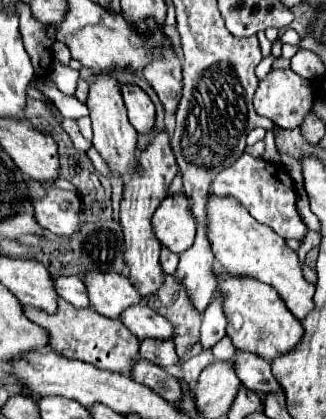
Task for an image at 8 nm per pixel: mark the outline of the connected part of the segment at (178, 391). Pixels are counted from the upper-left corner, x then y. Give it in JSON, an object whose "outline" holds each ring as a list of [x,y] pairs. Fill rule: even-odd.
{"outline":[[[135,361],[135,369],[131,369],[131,377],[137,381],[137,383],[143,383],[147,385],[149,389],[153,389],[157,395],[161,395],[165,401],[179,401],[181,395],[183,395],[183,389],[179,385],[179,381],[171,375],[167,375],[161,367],[157,365],[151,365],[149,361]]]}

